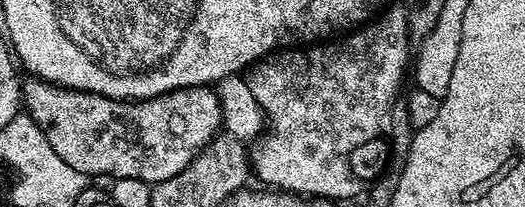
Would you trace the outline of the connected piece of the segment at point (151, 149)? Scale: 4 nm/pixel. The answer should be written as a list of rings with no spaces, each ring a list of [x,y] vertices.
[[[26,81],[23,86],[24,109],[33,117],[35,124],[39,124],[43,136],[47,136],[47,144],[51,144],[51,148],[55,148],[55,156],[59,156],[59,160],[63,160],[63,164],[75,168],[78,176],[98,174],[99,177],[107,178],[107,180],[130,177],[132,180],[141,180],[150,184],[171,180],[171,176],[183,172],[183,168],[187,168],[187,164],[191,164],[191,160],[197,156],[197,153],[208,144],[223,126],[221,105],[217,99],[217,93],[209,86],[188,86],[182,90],[172,90],[170,94],[161,94],[157,98],[142,98],[135,102],[126,102],[120,98],[105,98],[103,95],[93,94],[89,90],[71,90],[64,86],[57,86],[54,82],[29,81],[33,82],[28,83]]]

